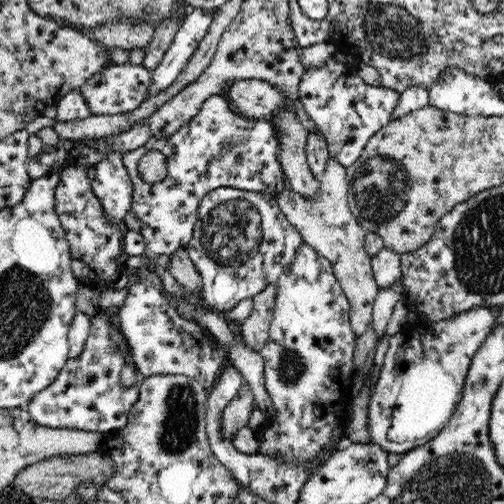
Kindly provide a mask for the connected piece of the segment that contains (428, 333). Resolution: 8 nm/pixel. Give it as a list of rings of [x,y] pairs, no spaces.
[[[472,308],[446,320],[427,322],[426,326],[408,325],[402,330],[404,342],[396,348],[388,347],[370,398],[368,429],[372,443],[384,447],[389,453],[400,452],[404,455],[415,446],[431,441],[446,426],[462,398],[472,356],[492,333],[499,310]]]

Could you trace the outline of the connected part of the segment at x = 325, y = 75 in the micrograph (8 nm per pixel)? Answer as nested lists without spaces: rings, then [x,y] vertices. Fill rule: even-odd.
[[[330,58],[322,68],[314,69],[314,71],[306,71],[301,79],[300,99],[302,99],[306,113],[310,115],[310,119],[316,123],[320,133],[325,137],[329,155],[348,168],[360,158],[364,146],[368,144],[368,139],[391,121],[394,108],[398,108],[401,93],[392,88],[386,88],[385,85],[378,87],[365,84],[354,71],[349,74],[348,68],[344,64],[335,62],[334,58]]]

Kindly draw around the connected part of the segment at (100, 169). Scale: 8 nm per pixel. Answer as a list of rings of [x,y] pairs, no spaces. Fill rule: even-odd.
[[[110,152],[108,158],[90,166],[87,171],[92,191],[102,201],[108,217],[121,223],[124,215],[131,210],[133,197],[133,184],[123,154]]]

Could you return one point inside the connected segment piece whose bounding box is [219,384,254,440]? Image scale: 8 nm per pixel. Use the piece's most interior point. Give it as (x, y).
(236, 414)

